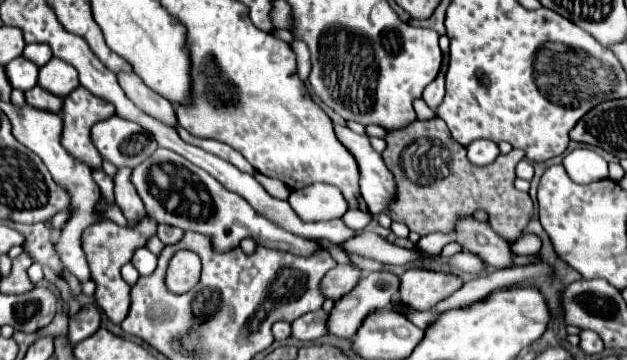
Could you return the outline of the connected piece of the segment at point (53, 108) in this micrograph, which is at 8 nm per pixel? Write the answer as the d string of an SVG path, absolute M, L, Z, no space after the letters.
M40 86L32 88L26 92L26 102L32 104L34 108L40 108L40 110L48 110L48 112L60 112L62 104L64 104L64 98L62 96L56 96Z

